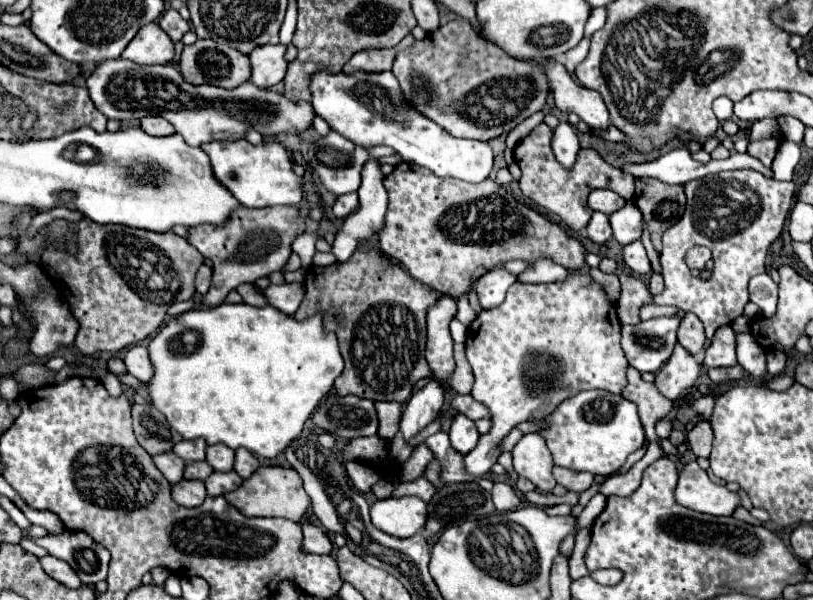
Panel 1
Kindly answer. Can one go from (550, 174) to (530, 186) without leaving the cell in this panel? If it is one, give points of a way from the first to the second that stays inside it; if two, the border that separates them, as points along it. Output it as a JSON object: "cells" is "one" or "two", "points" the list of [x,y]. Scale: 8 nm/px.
{"cells":"one","points":[[527,180]]}

